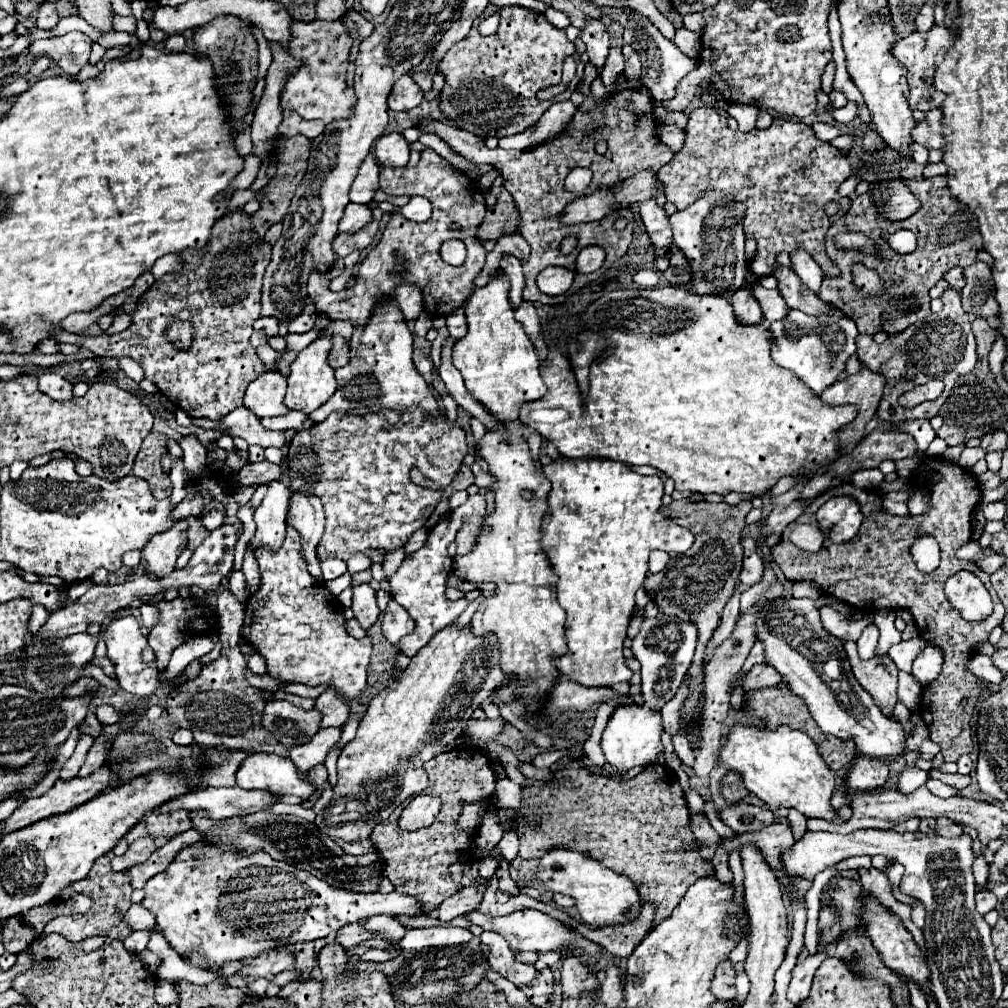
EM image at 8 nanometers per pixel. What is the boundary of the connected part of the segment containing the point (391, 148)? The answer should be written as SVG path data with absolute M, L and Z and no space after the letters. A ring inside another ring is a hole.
M386 133L376 141L374 153L382 167L406 167L410 145L400 133Z

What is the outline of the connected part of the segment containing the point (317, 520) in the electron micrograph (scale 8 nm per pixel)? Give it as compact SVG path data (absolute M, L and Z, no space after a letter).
M294 493L288 511L288 525L302 535L302 547L312 577L322 579L320 561L316 557L316 545L324 533L324 509L316 495Z

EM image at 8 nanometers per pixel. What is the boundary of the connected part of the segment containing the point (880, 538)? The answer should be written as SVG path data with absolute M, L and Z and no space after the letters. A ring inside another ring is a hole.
M926 457L922 461L920 468L910 478L913 487L917 488L919 482L923 482L923 477L930 483L930 507L926 513L906 517L888 515L880 509L880 495L874 489L858 489L852 483L846 483L836 487L836 497L848 495L858 501L864 515L858 535L844 543L832 543L826 539L822 551L808 553L788 541L788 535L794 529L792 525L788 525L782 531L782 541L772 547L772 557L780 565L788 581L812 581L824 595L854 605L862 613L874 613L874 609L880 607L908 609L912 613L920 637L944 651L942 673L936 681L924 687L918 711L930 729L930 739L940 745L944 761L958 761L960 755L972 751L972 705L984 691L982 681L966 671L966 663L974 655L976 643L988 639L990 631L1002 623L1004 605L990 585L990 575L982 573L974 563L962 561L954 555L956 549L968 543L972 535L972 513L980 503L978 481L970 477L970 471L964 471L960 465L950 463L942 457ZM916 533L928 533L940 543L942 561L934 573L920 573L912 561L910 545ZM962 569L980 575L982 583L992 595L994 613L984 621L964 621L944 595L946 579ZM962 701L966 701L966 707L960 707Z

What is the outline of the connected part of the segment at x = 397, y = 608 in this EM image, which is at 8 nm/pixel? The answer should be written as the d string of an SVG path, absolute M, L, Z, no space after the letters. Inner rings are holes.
M394 599L388 603L382 619L382 631L390 643L398 643L404 635L414 631L414 621Z

